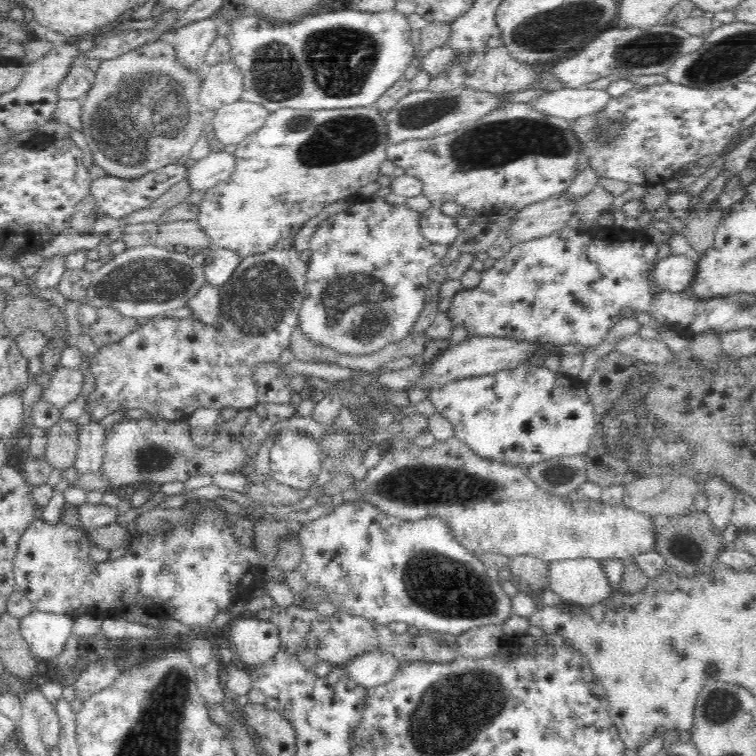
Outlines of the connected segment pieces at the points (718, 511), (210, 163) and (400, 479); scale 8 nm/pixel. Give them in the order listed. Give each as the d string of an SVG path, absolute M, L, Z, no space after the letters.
M723 478L707 480L702 486L708 497L708 508L704 512L712 521L714 529L722 533L734 513L735 500L739 494Z
M211 151L206 157L194 162L188 169L188 183L192 190L206 190L218 182L228 182L234 172L236 157L232 153Z
M456 437L444 442L435 441L430 447L409 444L406 449L391 446L380 463L368 470L362 481L353 485L362 501L368 502L387 516L400 520L438 518L444 521L469 552L482 558L492 555L507 560L518 555L532 555L546 563L568 558L595 558L626 560L636 554L655 551L657 531L650 515L644 515L622 504L610 506L602 501L571 504L567 498L551 496L543 492L527 476L527 468L510 465L510 462L480 458L463 441Z

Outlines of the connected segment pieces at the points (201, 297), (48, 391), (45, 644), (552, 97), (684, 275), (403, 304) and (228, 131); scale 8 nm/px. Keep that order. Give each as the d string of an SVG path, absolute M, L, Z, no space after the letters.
M207 283L187 302L187 308L200 322L210 326L219 325L221 319L220 295L220 288Z
M56 366L48 385L42 386L41 398L58 409L69 409L70 402L82 392L84 374L79 368Z
M35 610L20 618L20 632L28 641L32 652L47 663L64 652L72 636L73 620L66 615Z
M586 86L554 90L542 94L535 100L528 102L536 110L563 118L564 120L578 120L582 116L592 116L606 108L606 102L612 100L608 91L589 89Z
M670 254L652 268L652 278L658 290L680 292L690 288L696 278L697 261L683 254Z
M375 194L370 198L356 201L353 208L335 214L330 220L320 222L308 243L310 255L307 262L307 284L303 290L304 300L300 306L297 325L310 341L319 345L328 345L330 348L336 349L338 353L365 355L409 336L416 319L424 308L424 302L426 302L426 289L431 283L428 272L432 266L441 264L440 260L446 256L446 252L452 246L452 244L431 243L426 240L420 232L418 220L420 220L418 211L408 208L406 204L388 203L384 197Z
M242 99L224 104L215 110L211 136L225 145L240 144L250 134L257 132L270 114L264 106Z

